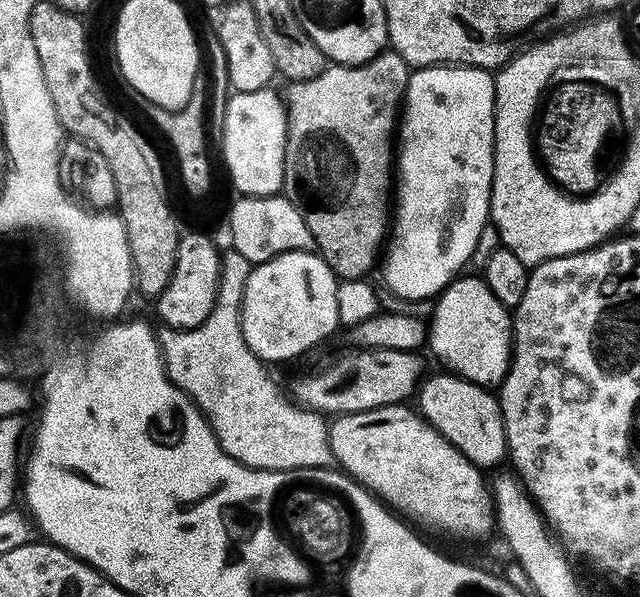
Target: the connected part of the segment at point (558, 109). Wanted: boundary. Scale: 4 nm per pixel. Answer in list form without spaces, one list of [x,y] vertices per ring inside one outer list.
[[[564,78],[549,87],[534,121],[534,148],[557,188],[573,196],[586,196],[600,187],[600,151],[608,135],[620,124],[620,108],[616,103],[617,97],[609,89],[589,80]]]

